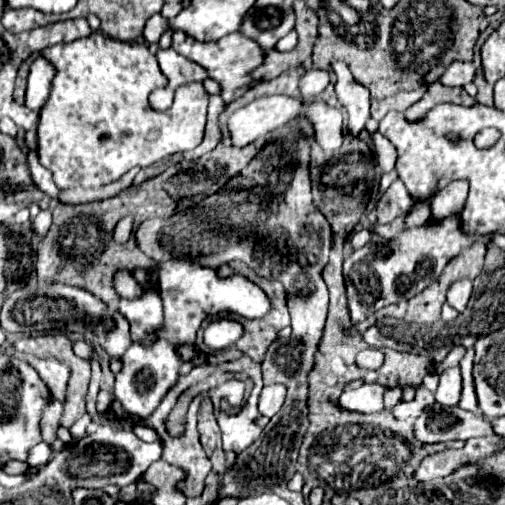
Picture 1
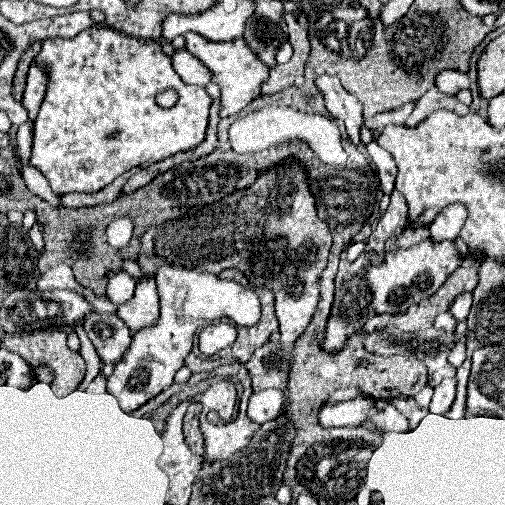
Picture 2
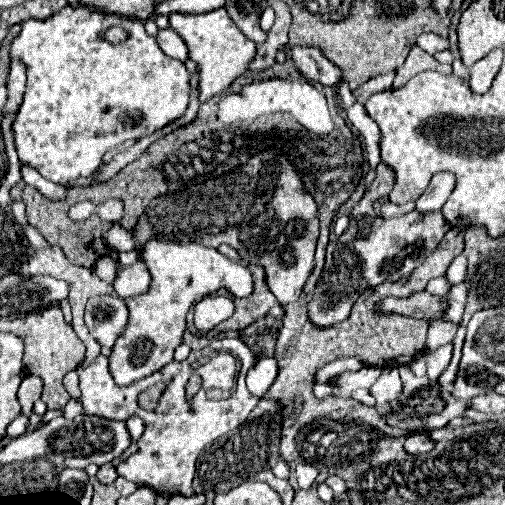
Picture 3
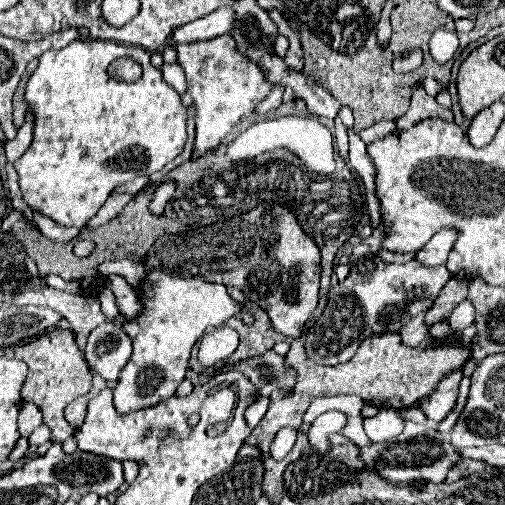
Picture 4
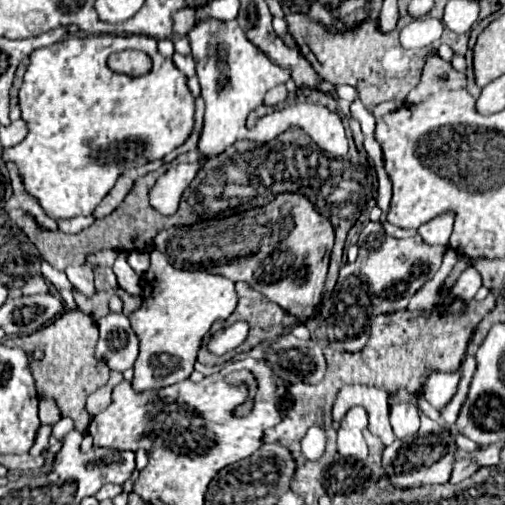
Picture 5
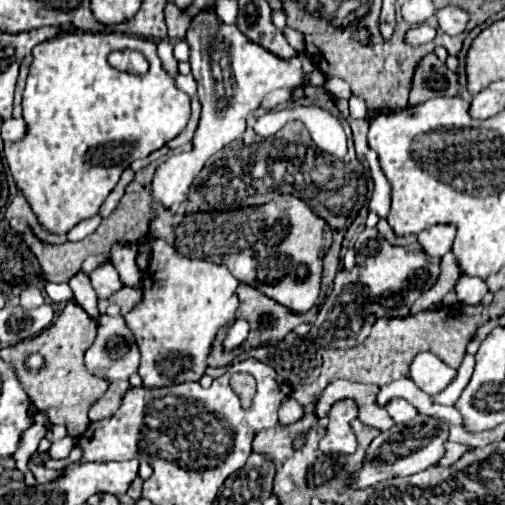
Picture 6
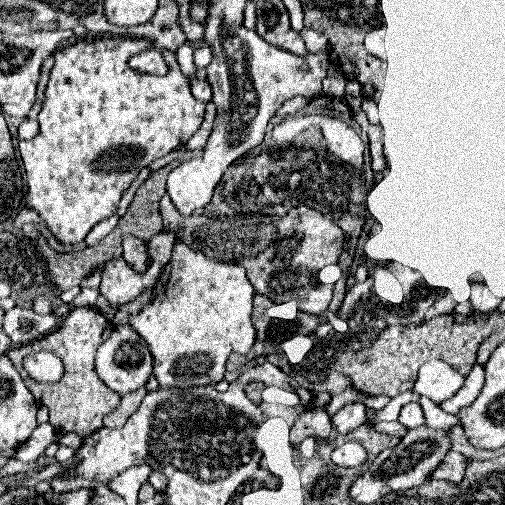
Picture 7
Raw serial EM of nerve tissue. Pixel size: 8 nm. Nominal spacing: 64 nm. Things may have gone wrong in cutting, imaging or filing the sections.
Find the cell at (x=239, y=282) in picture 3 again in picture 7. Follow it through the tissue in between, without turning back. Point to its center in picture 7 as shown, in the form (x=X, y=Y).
(x=202, y=314)

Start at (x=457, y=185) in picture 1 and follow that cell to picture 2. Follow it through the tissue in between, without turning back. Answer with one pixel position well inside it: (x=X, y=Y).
(x=446, y=228)

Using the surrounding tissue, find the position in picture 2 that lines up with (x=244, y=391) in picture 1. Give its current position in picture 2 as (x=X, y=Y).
(x=235, y=398)

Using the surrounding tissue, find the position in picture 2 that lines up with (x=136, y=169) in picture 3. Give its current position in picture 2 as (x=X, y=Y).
(x=146, y=191)

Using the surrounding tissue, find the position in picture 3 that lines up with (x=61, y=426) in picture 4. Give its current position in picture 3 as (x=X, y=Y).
(x=58, y=396)

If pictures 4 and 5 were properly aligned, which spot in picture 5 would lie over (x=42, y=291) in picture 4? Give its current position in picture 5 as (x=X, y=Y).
(x=55, y=279)

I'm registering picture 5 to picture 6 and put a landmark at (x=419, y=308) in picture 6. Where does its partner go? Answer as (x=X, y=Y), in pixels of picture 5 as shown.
(x=415, y=301)

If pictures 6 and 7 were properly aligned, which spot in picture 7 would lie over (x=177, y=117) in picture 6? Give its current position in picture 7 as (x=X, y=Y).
(x=196, y=122)

